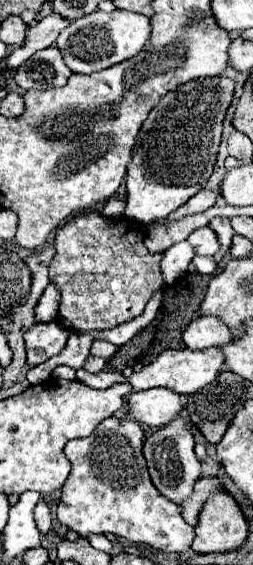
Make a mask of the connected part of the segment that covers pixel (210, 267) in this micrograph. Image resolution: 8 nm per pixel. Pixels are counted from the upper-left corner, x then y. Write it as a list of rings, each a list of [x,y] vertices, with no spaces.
[[[195,255],[193,257],[193,265],[195,265],[195,269],[201,275],[213,275],[215,269],[217,269],[217,263],[215,263],[213,257],[199,257],[199,255]]]

